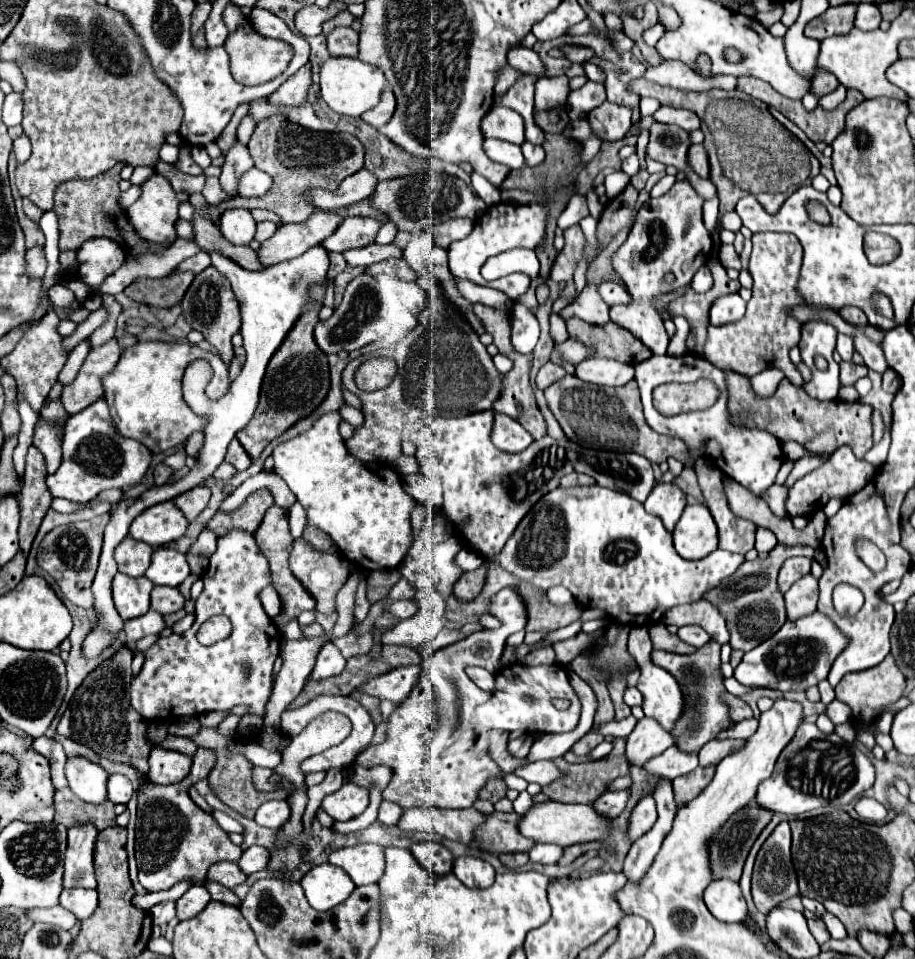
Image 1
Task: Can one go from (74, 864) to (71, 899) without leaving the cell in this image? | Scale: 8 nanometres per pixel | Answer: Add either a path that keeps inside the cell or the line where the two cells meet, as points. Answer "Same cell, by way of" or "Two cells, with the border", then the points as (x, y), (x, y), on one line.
Two cells, with the border (64, 889), (96, 889)

